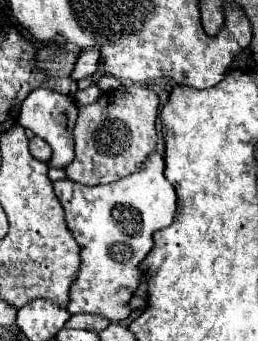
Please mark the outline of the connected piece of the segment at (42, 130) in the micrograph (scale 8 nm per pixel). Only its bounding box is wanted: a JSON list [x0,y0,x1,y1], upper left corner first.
[18,87,78,168]

